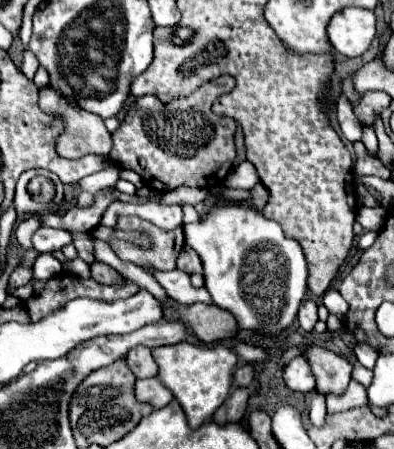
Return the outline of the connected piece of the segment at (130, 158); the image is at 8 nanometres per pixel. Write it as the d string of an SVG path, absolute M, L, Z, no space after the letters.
M219 76L201 86L193 96L161 104L157 96L139 98L127 112L121 126L113 132L113 164L135 170L147 188L167 192L177 186L215 188L233 170L235 160L235 120L217 116L211 104L217 96L231 92L235 80Z

